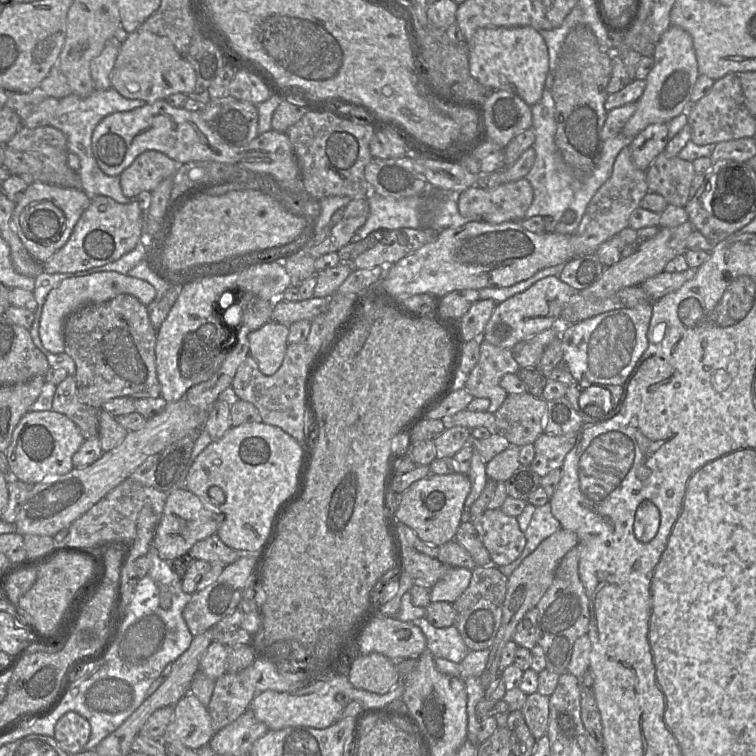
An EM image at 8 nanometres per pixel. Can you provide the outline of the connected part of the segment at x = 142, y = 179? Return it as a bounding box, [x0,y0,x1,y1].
[120,151,178,200]

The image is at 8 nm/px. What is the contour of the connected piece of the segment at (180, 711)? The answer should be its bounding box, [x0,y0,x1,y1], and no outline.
[162,693,213,750]

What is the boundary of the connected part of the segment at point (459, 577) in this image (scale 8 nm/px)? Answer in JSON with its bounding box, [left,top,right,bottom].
[430,568,472,603]

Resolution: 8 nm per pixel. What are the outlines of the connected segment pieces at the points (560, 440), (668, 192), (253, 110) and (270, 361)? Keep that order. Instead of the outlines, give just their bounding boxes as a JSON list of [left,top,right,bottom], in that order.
[[530,434,576,477],[646,151,695,207],[209,100,258,147],[249,321,289,376]]

